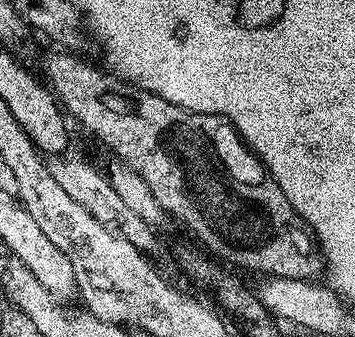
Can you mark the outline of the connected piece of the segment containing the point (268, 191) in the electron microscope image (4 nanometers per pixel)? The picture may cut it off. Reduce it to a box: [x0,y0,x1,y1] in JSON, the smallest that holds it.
[43,53,325,281]

